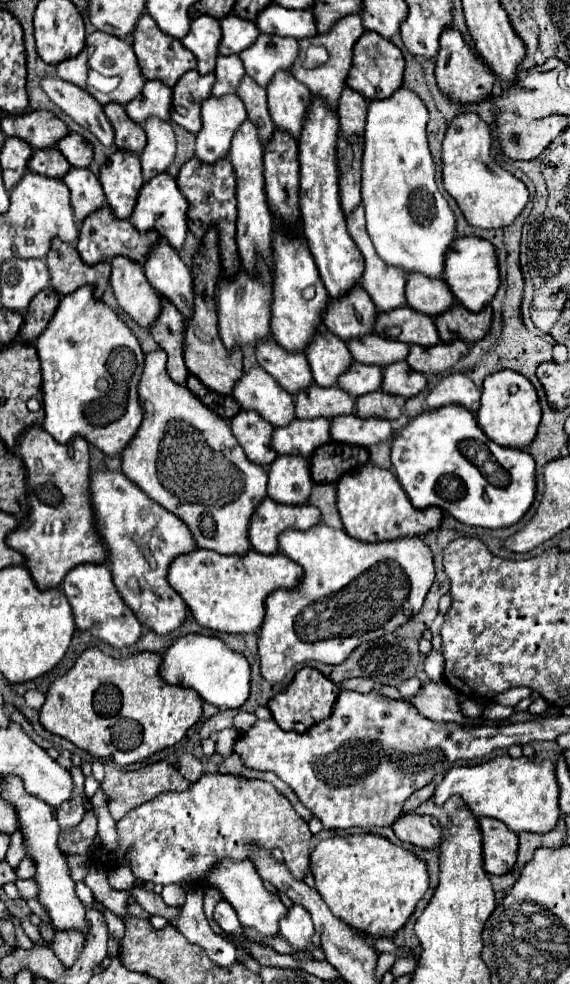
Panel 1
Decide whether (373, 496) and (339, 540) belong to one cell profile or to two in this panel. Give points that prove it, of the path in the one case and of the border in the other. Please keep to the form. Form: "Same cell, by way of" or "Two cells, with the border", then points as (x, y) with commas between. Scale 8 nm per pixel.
Two cells, with the border (344, 529), (350, 536), (352, 536), (352, 538), (360, 540), (361, 543), (380, 543), (385, 541), (404, 539), (407, 537), (422, 536)

